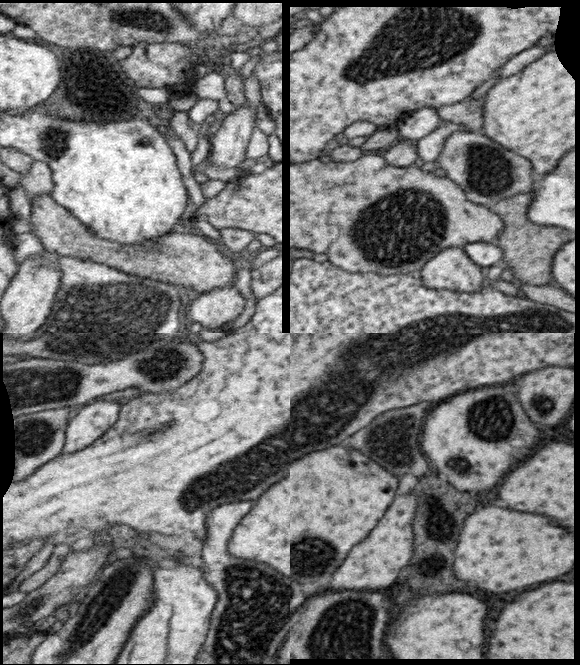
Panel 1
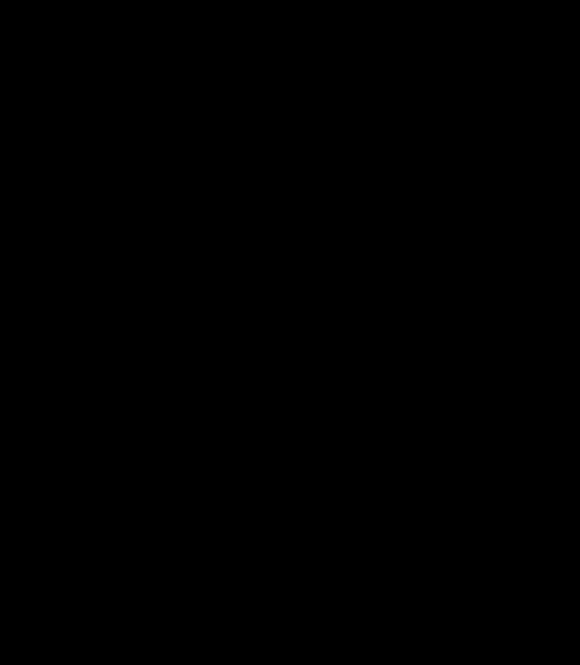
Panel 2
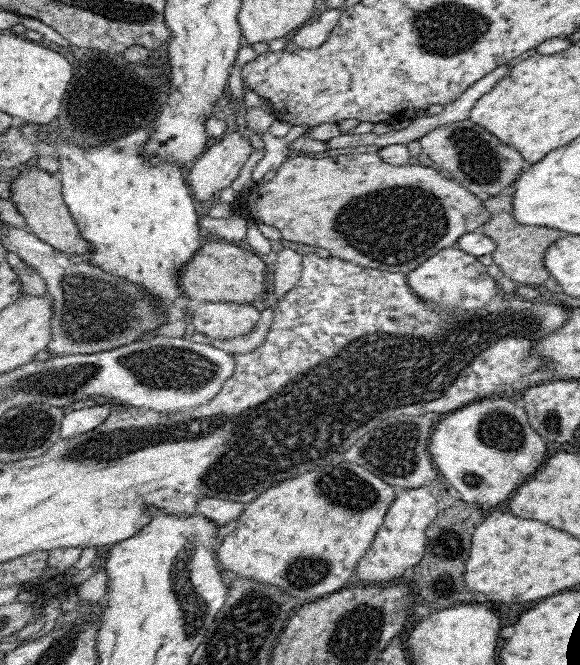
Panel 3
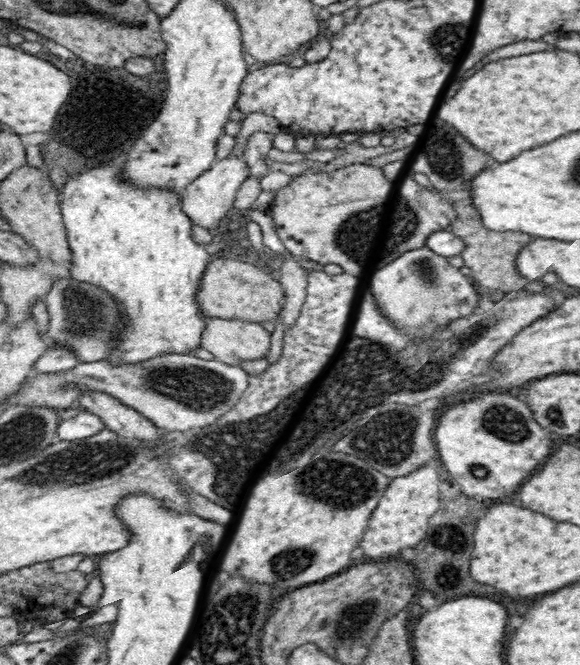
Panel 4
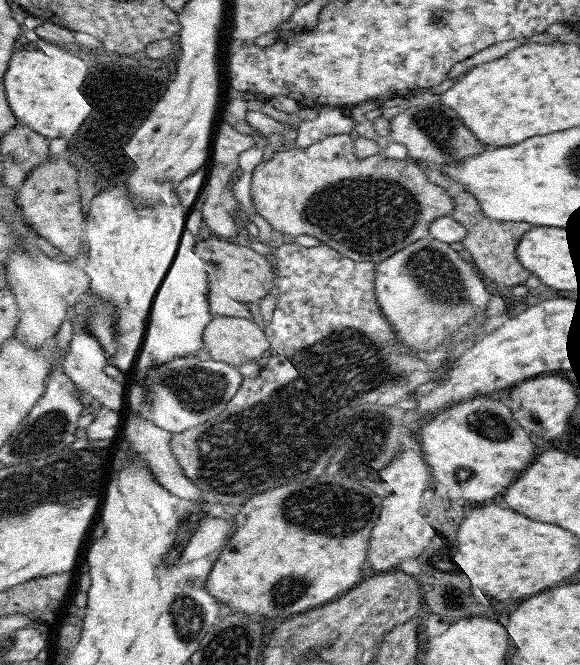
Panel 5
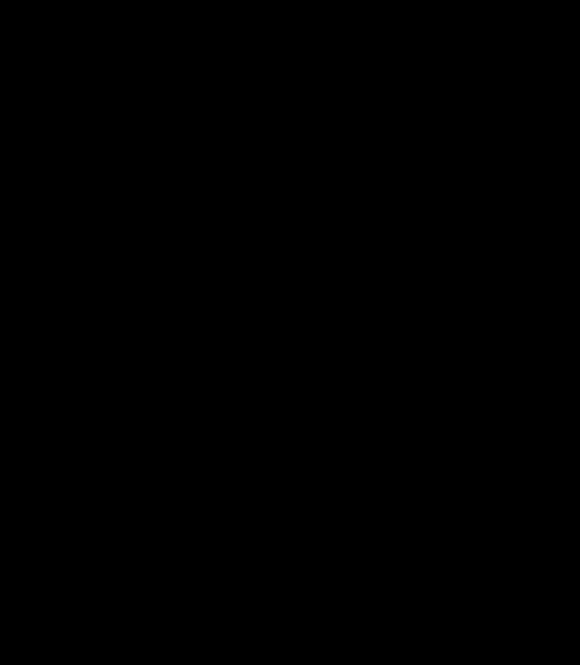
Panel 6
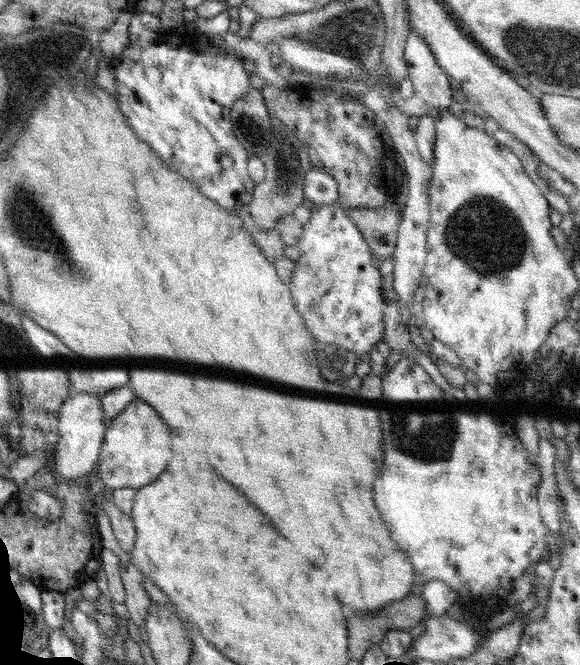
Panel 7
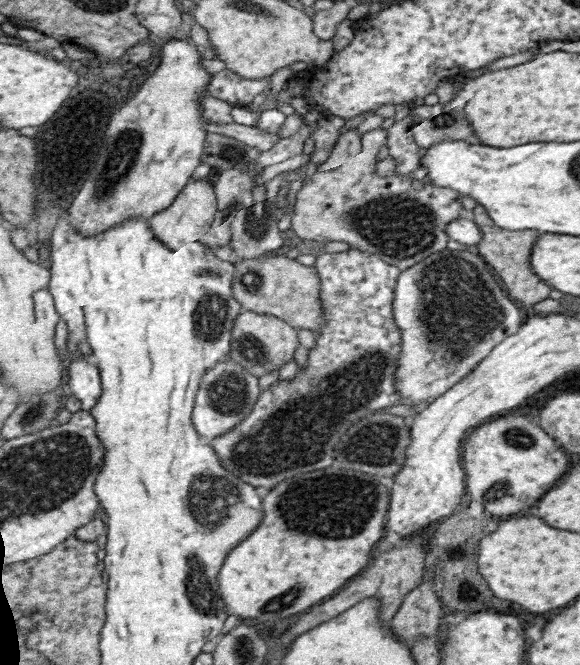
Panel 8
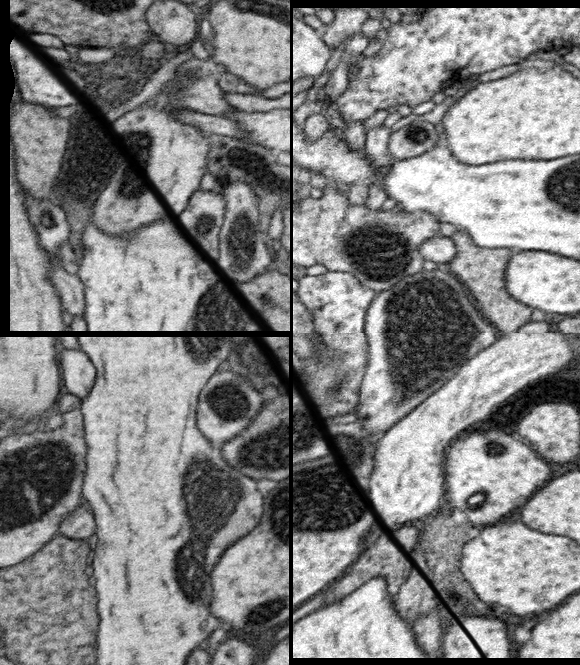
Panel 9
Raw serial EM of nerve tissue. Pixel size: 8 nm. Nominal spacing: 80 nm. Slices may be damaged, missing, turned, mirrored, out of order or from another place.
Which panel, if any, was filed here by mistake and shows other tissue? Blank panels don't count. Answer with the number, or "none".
7

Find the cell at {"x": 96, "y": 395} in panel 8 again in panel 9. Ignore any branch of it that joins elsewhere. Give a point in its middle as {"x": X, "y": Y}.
{"x": 80, "y": 373}

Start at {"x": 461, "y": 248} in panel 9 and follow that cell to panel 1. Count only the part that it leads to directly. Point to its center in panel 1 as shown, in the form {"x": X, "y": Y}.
{"x": 527, "y": 249}

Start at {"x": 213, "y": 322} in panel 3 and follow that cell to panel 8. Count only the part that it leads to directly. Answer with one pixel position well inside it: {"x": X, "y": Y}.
{"x": 264, "y": 345}

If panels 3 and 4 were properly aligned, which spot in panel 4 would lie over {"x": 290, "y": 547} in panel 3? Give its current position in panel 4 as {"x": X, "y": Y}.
{"x": 282, "y": 532}

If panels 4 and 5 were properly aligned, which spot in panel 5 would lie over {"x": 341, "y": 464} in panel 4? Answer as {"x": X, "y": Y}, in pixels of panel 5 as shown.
{"x": 340, "y": 484}

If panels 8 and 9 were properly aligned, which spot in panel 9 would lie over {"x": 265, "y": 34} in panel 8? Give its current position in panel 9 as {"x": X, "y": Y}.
{"x": 277, "y": 34}

